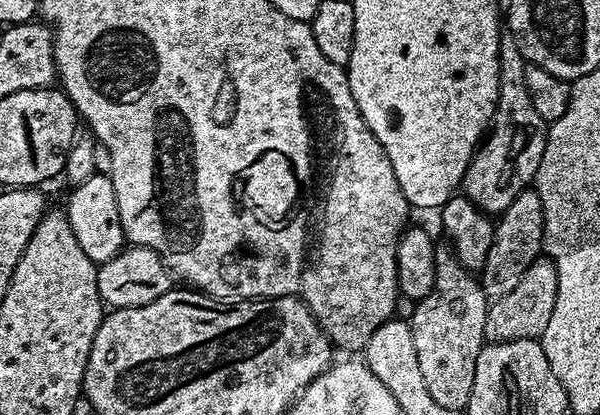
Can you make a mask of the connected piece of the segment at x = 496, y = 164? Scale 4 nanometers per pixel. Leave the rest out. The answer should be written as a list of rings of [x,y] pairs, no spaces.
[[[508,31],[502,32],[499,43],[497,106],[493,112],[493,120],[463,175],[460,187],[460,192],[467,199],[471,199],[471,203],[475,203],[475,207],[479,207],[484,213],[490,215],[499,215],[503,211],[507,211],[507,207],[511,207],[511,203],[515,203],[515,195],[519,195],[524,189],[532,186],[533,177],[539,171],[539,159],[543,159],[547,123],[543,119],[539,119],[535,106],[531,104],[531,95],[527,95],[526,64],[526,59],[519,51],[515,39]]]

